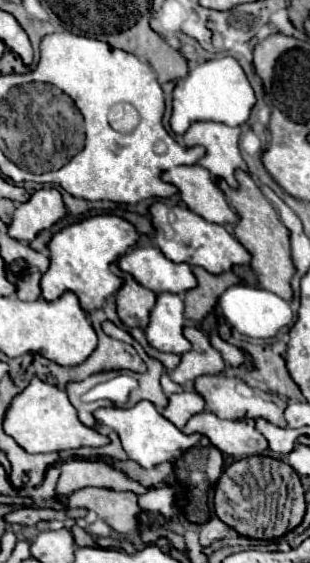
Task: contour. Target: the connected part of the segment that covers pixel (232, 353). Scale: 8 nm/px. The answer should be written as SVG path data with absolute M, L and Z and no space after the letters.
M212 332L210 334L210 344L222 354L222 358L224 358L224 362L226 364L232 364L232 366L240 366L242 364L242 354L240 354L240 350L236 348L236 346L230 346L228 342L224 342L220 336L218 336L218 332Z

